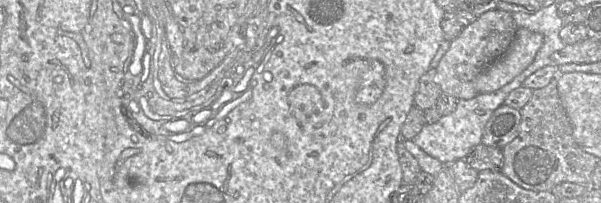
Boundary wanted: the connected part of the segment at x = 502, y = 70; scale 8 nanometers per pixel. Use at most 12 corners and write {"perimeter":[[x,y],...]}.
{"perimeter":[[518,28],[509,49],[476,77],[494,92],[532,63],[542,34]]}

